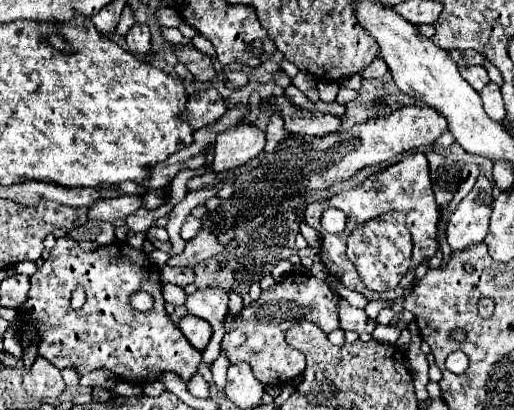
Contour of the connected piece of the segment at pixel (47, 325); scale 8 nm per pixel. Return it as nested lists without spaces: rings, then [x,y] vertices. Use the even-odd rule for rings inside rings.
[[[59,237],[49,259],[31,275],[31,293],[21,307],[23,317],[29,321],[29,325],[21,325],[23,345],[37,331],[41,339],[39,357],[45,357],[59,369],[73,365],[79,375],[105,367],[139,385],[157,379],[163,371],[175,371],[189,381],[189,377],[197,373],[201,353],[191,347],[163,305],[159,271],[143,251],[131,249],[125,243],[83,251],[73,239]],[[78,285],[84,288],[86,302],[80,310],[73,310],[71,296]],[[141,289],[155,299],[153,309],[147,313],[135,311],[129,305],[129,295]]]

